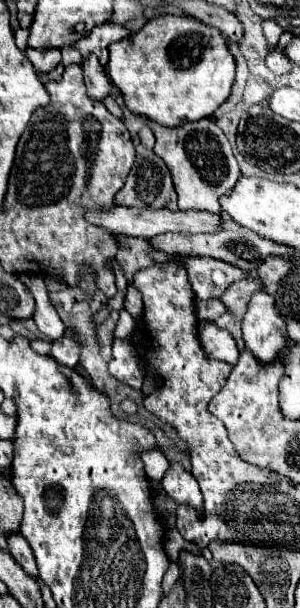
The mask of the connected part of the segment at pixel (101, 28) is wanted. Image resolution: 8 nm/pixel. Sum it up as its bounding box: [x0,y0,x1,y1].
[76,22,130,66]

